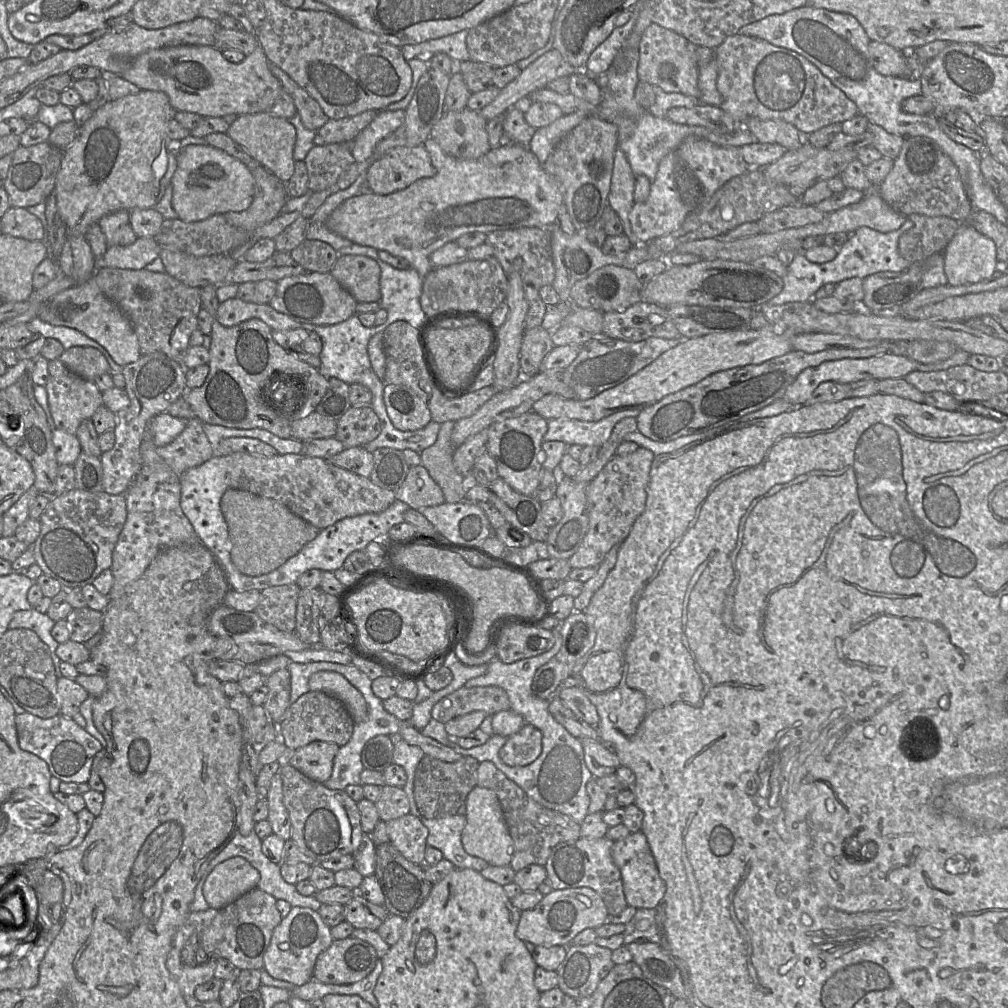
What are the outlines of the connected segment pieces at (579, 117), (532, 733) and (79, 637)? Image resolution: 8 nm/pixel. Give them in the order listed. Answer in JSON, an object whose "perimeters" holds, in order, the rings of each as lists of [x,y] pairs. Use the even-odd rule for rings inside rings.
{"perimeters":[[[[583,112],[565,114],[551,124],[536,129],[528,148],[544,164],[560,140],[586,117]]],[[[525,724],[518,732],[508,737],[499,751],[501,760],[508,766],[526,766],[535,761],[542,751],[542,732]]],[[[87,606],[73,608],[66,621],[70,627],[70,640],[85,644],[94,635],[101,633],[104,614]]]]}

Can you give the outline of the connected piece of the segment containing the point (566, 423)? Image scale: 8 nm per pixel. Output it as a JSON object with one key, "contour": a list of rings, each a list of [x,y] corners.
{"contour":[[[636,409],[622,410],[597,422],[589,422],[570,418],[548,420],[548,430],[544,441],[560,441],[567,445],[602,447],[610,438],[615,425],[622,419],[637,419],[640,411]]]}

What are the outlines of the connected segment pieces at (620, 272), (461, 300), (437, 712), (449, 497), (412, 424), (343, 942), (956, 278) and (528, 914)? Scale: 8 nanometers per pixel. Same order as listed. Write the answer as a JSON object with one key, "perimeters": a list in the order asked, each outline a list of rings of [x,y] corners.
{"perimeters":[[[[610,264],[577,281],[571,289],[571,299],[581,308],[623,312],[641,301],[642,288],[634,270]]],[[[494,256],[433,268],[425,277],[420,297],[426,315],[447,309],[478,311],[491,315],[504,302],[509,292],[508,276]]],[[[497,686],[461,688],[445,696],[432,708],[433,719],[448,721],[474,711],[484,711],[489,715],[511,708],[507,693]]],[[[454,421],[441,424],[435,443],[420,453],[421,465],[439,485],[445,502],[457,503],[466,499],[468,478],[459,474],[453,464],[455,448],[451,442]]],[[[385,384],[383,400],[392,424],[401,431],[419,430],[432,421],[425,402],[405,385]]],[[[351,935],[333,939],[331,945],[318,955],[313,978],[325,984],[353,984],[373,970],[377,959],[375,948],[366,941]]],[[[969,223],[961,224],[942,253],[944,272],[951,286],[988,280],[998,270],[994,241]]],[[[591,888],[553,890],[533,908],[521,911],[516,937],[535,946],[569,946],[574,937],[585,929],[596,929],[609,919],[600,895]]]]}

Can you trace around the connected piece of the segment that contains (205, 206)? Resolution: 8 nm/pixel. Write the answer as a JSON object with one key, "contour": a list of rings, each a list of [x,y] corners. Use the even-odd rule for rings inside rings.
{"contour":[[[189,145],[176,154],[177,169],[172,177],[172,207],[183,222],[205,220],[215,214],[246,210],[254,198],[254,177],[250,169],[237,158],[226,152],[204,145]]]}

